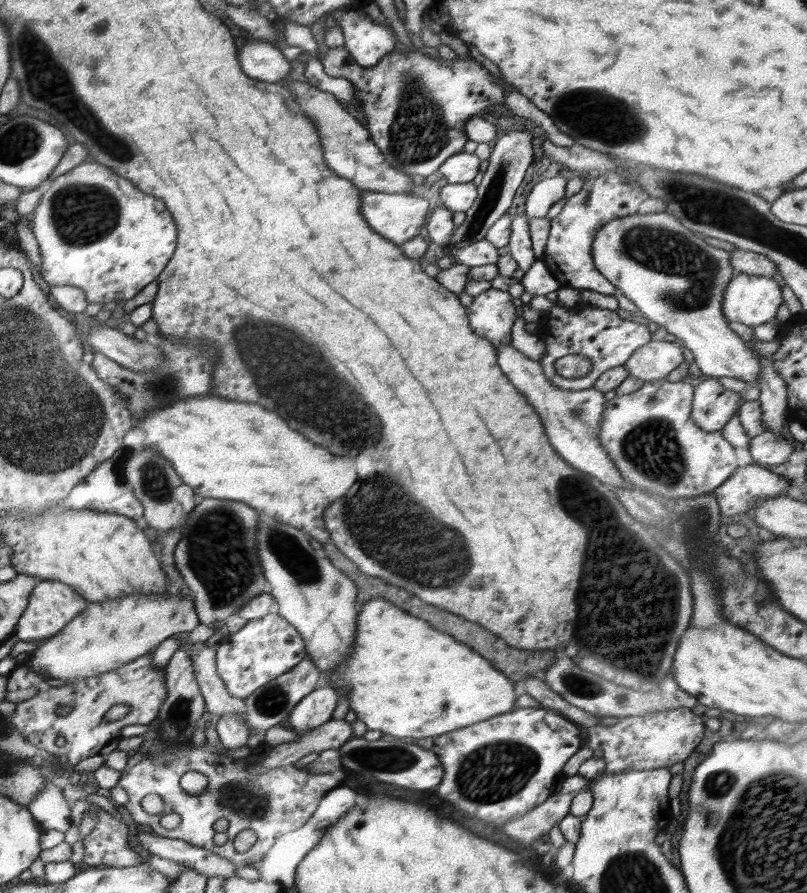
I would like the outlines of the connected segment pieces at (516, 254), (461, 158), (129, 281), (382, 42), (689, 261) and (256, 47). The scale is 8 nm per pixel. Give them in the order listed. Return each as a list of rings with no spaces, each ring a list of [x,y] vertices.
[[[512,214],[512,228],[510,228],[510,256],[516,260],[518,268],[526,272],[536,260],[532,250],[531,236],[529,233],[528,219],[525,215]]]
[[[462,151],[444,161],[438,168],[448,184],[472,183],[479,179],[479,165],[481,161],[476,154]]]
[[[88,160],[48,184],[50,187],[44,189],[38,205],[28,218],[42,257],[36,274],[40,280],[48,282],[49,286],[82,288],[89,303],[106,304],[112,300],[130,300],[158,278],[176,248],[176,224],[162,200],[140,192],[130,180]]]
[[[342,8],[332,16],[340,21],[344,47],[361,67],[373,67],[399,45],[391,28],[370,20],[363,12],[357,14],[354,9]]]
[[[656,212],[634,214],[606,223],[594,237],[592,260],[596,270],[617,288],[617,293],[634,302],[648,320],[658,323],[679,338],[679,342],[692,352],[704,375],[712,378],[738,377],[747,381],[748,387],[757,384],[757,376],[761,376],[758,356],[728,327],[728,319],[722,312],[726,286],[735,275],[734,267],[730,265],[730,251],[710,246],[696,238],[696,234],[684,228],[674,215]]]
[[[250,39],[238,51],[238,60],[244,74],[261,81],[278,83],[292,70],[290,62],[273,42]]]

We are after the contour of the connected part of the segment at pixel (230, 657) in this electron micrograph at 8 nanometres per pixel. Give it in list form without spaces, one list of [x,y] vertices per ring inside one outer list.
[[[273,611],[260,619],[247,621],[235,634],[226,636],[216,648],[215,661],[216,672],[230,696],[245,699],[307,658],[306,646],[299,633]]]

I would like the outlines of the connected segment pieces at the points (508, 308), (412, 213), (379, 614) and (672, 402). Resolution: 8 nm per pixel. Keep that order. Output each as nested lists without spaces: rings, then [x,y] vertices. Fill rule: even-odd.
[[[490,287],[473,298],[467,308],[470,328],[497,349],[511,344],[516,308],[510,293]]]
[[[364,191],[360,195],[360,210],[366,222],[378,234],[394,244],[401,245],[420,234],[426,214],[428,214],[428,200],[417,193],[385,193],[380,191]]]
[[[374,598],[359,608],[356,622],[358,638],[350,660],[344,660],[348,664],[342,662],[336,670],[332,670],[334,674],[330,674],[324,681],[322,678],[321,685],[330,686],[332,683],[330,687],[334,690],[338,687],[344,691],[348,690],[346,686],[350,684],[350,709],[354,710],[368,730],[382,730],[396,738],[435,738],[514,709],[521,687],[512,682],[508,675],[494,668],[486,657],[454,640],[452,636],[430,628],[425,620],[402,612],[386,600]]]
[[[684,381],[645,382],[634,393],[606,401],[599,440],[620,476],[631,486],[658,498],[678,499],[712,494],[736,470],[732,446],[721,432],[705,432],[692,419],[695,388]]]

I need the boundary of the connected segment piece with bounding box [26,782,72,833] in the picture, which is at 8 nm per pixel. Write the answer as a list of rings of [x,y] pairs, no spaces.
[[[52,782],[46,786],[46,792],[42,792],[42,801],[34,800],[28,804],[28,811],[42,826],[47,829],[66,832],[72,825],[70,820],[70,805],[62,798],[60,788],[56,788]]]

